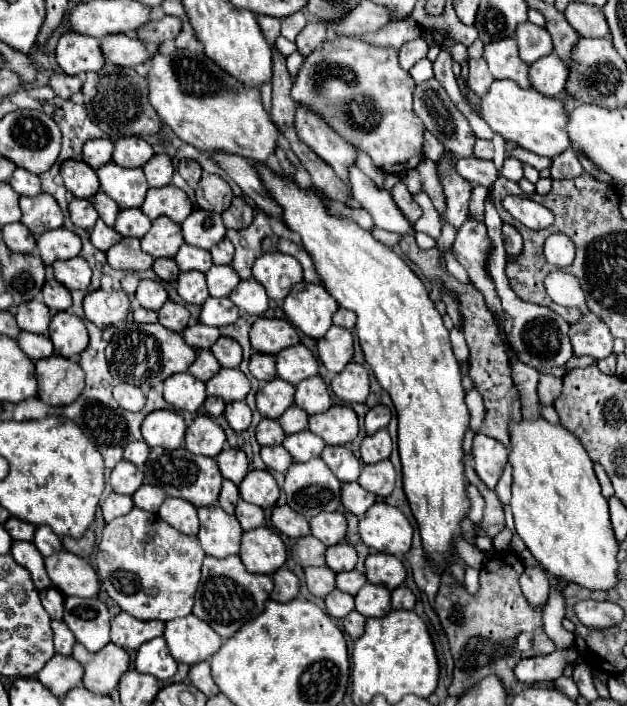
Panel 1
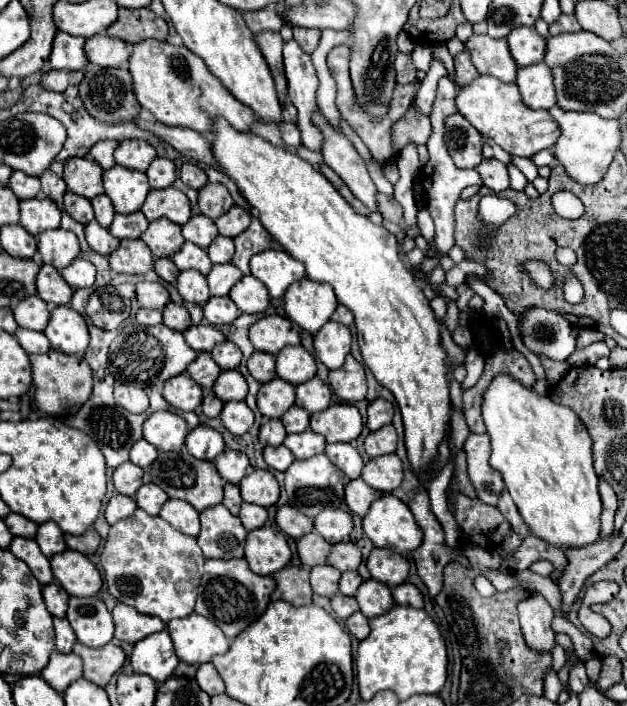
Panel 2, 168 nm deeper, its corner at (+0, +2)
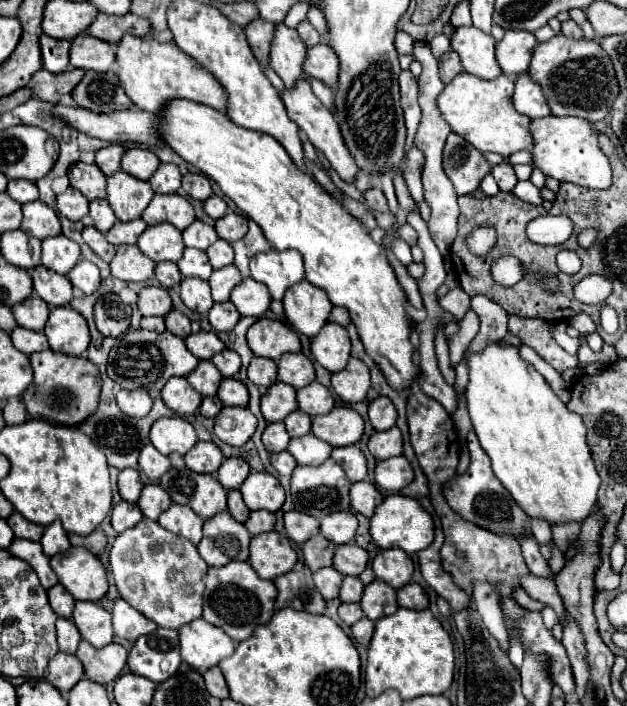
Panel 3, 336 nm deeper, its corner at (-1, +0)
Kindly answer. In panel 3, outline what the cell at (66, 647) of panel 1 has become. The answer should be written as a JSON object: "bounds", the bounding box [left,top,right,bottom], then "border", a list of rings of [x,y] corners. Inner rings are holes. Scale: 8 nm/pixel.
{"bounds":[56,618,80,654],"border":[[[58,618],[56,620],[56,630],[58,630],[58,646],[66,654],[74,654],[80,642],[80,632],[76,630],[74,622],[68,618]]]}

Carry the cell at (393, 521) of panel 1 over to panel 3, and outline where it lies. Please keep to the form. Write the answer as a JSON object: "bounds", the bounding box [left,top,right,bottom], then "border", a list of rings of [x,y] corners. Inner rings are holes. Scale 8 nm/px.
{"bounds":[370,494,434,554],"border":[[[390,494],[374,510],[374,516],[370,518],[370,534],[380,548],[402,548],[406,554],[414,554],[432,544],[434,522],[418,500],[402,494]]]}

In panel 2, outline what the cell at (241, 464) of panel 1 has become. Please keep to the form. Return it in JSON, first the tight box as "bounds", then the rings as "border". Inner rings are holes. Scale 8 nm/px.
{"bounds":[215,450,249,484],"border":[[[225,450],[217,456],[215,466],[217,466],[217,470],[219,470],[219,474],[225,482],[239,484],[241,478],[247,474],[249,458],[243,452],[237,452],[237,450]]]}

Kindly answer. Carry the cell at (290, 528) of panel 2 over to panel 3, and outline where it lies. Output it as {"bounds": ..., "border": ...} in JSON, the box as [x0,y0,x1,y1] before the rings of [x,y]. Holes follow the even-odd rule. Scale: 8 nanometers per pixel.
{"bounds":[284,510,318,544],"border":[[[290,510],[284,514],[284,528],[286,534],[296,542],[296,544],[304,544],[308,538],[318,534],[318,520],[308,516],[308,514],[300,514],[296,510]]]}

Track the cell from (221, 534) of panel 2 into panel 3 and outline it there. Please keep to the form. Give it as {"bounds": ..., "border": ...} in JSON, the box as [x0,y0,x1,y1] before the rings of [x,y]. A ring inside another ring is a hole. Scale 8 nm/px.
{"bounds":[198,510,252,566],"border":[[[226,510],[204,520],[204,538],[198,544],[200,556],[208,566],[224,566],[230,560],[246,560],[252,536],[244,524],[236,522]]]}

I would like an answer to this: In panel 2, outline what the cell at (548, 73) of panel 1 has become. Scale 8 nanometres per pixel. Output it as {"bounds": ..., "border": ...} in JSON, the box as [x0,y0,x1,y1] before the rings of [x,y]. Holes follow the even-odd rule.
{"bounds":[517,62,555,110],"border":[[[537,62],[517,70],[517,86],[523,102],[535,110],[547,110],[555,106],[553,74],[545,62]]]}

